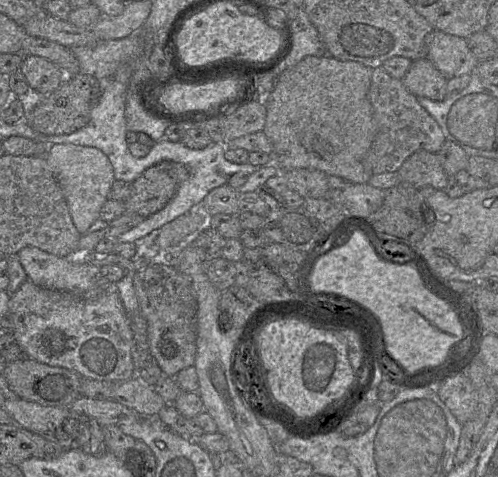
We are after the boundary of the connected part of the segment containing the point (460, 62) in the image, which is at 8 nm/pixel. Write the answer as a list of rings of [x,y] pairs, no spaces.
[[[434,29],[426,36],[427,57],[448,79],[471,74],[479,64],[463,37]]]

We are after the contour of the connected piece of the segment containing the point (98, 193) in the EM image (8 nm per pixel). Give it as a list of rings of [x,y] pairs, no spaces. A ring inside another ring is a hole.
[[[76,144],[51,145],[45,158],[66,199],[75,227],[81,235],[85,234],[99,219],[100,209],[109,199],[115,181],[109,158],[96,147]]]

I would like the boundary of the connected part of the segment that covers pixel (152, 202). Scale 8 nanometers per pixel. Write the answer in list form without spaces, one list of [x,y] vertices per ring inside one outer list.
[[[165,160],[146,169],[132,182],[130,196],[124,202],[125,213],[137,213],[144,218],[162,209],[173,197],[178,185],[189,177],[189,170],[182,163]]]

